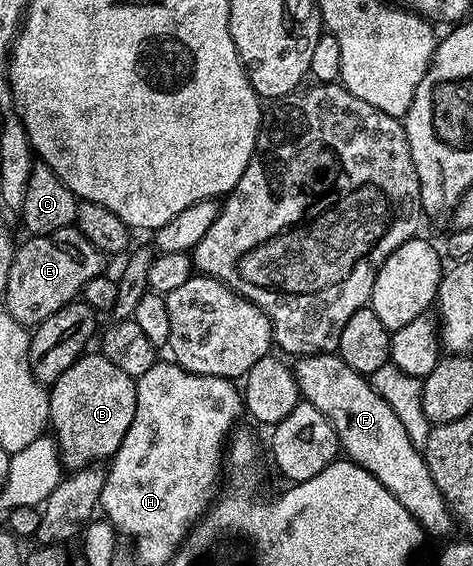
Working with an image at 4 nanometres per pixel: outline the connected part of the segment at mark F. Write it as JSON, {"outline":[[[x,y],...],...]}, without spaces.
{"outline":[[[338,353],[308,354],[300,357],[296,362],[299,363],[294,363],[293,371],[299,385],[300,395],[306,401],[311,402],[313,408],[319,409],[327,417],[329,424],[333,424],[333,428],[337,432],[340,451],[350,461],[369,471],[378,482],[385,484],[385,488],[389,488],[389,492],[393,492],[395,499],[419,521],[419,525],[428,535],[436,534],[437,537],[446,539],[448,537],[446,534],[451,530],[451,522],[453,526],[451,507],[448,506],[441,488],[437,488],[437,484],[429,472],[424,451],[410,442],[404,425],[401,424],[401,420],[398,419],[390,404],[375,391],[372,383],[364,375],[349,368],[349,364],[345,364],[345,360],[341,360]]]}

